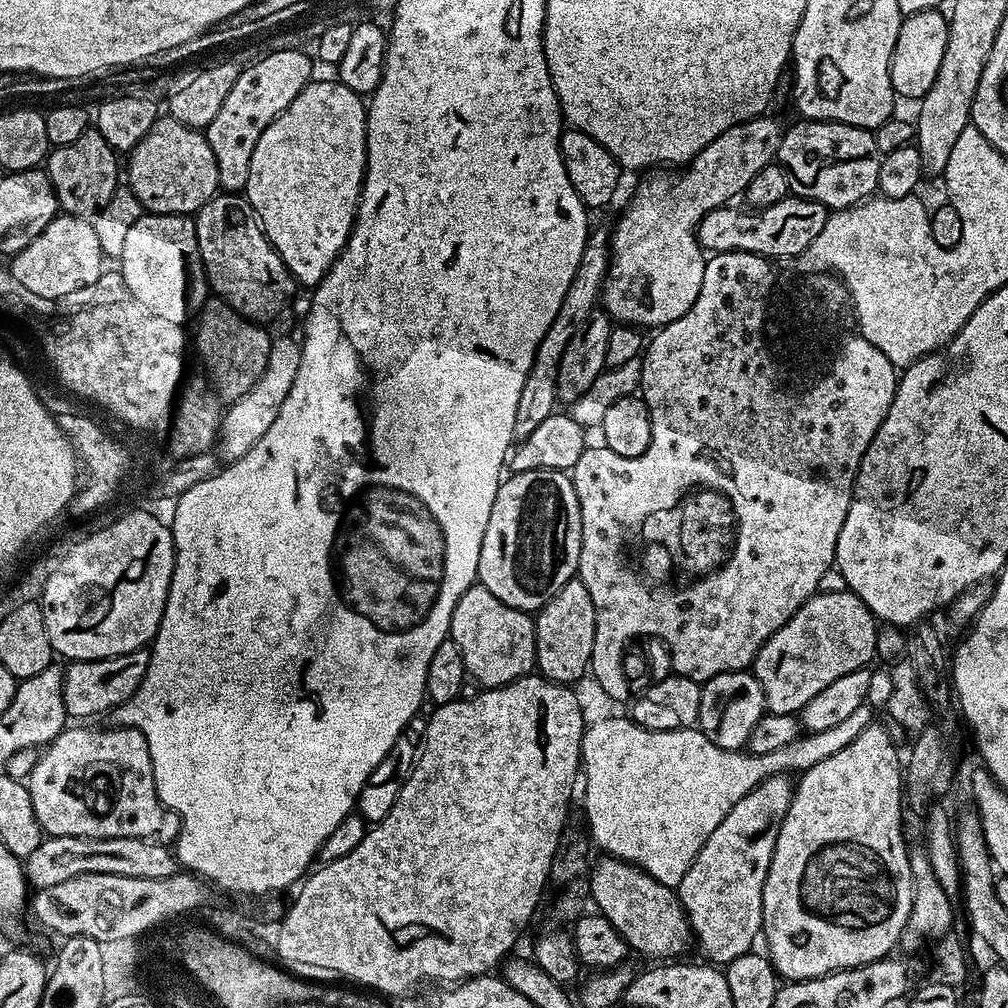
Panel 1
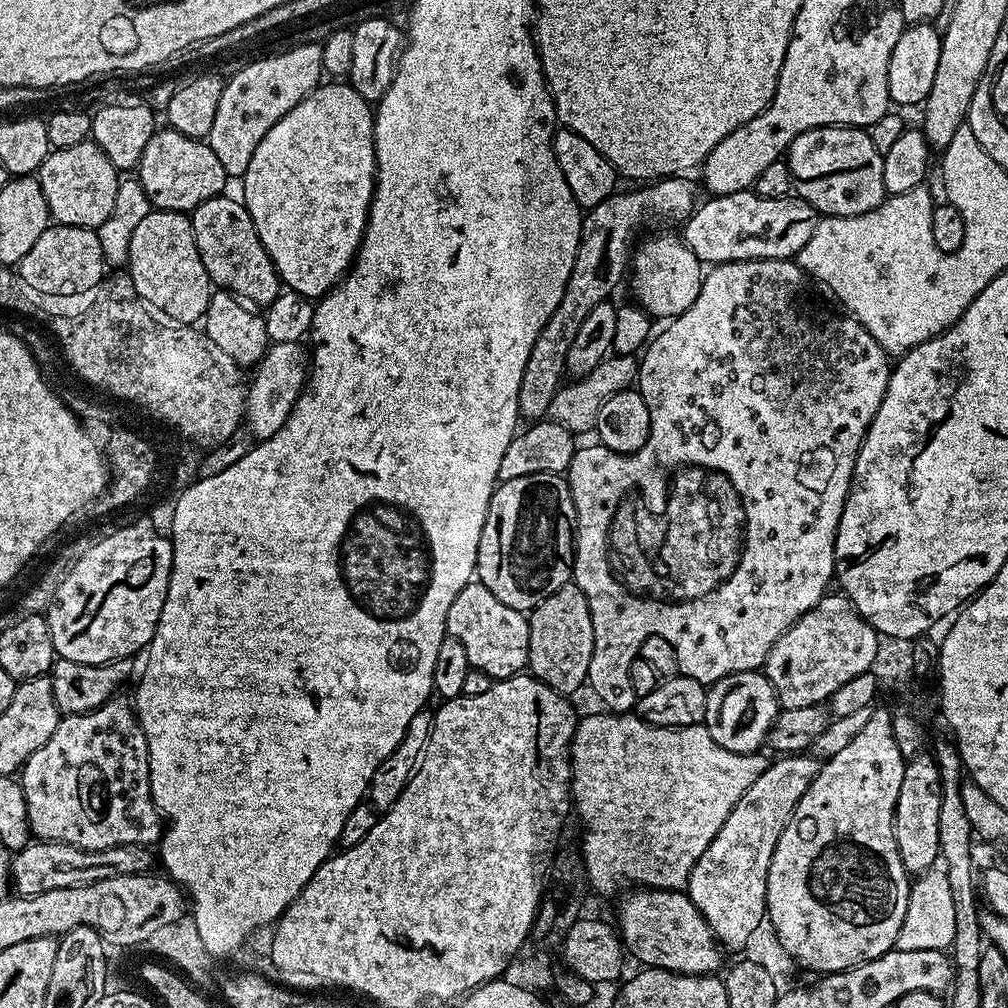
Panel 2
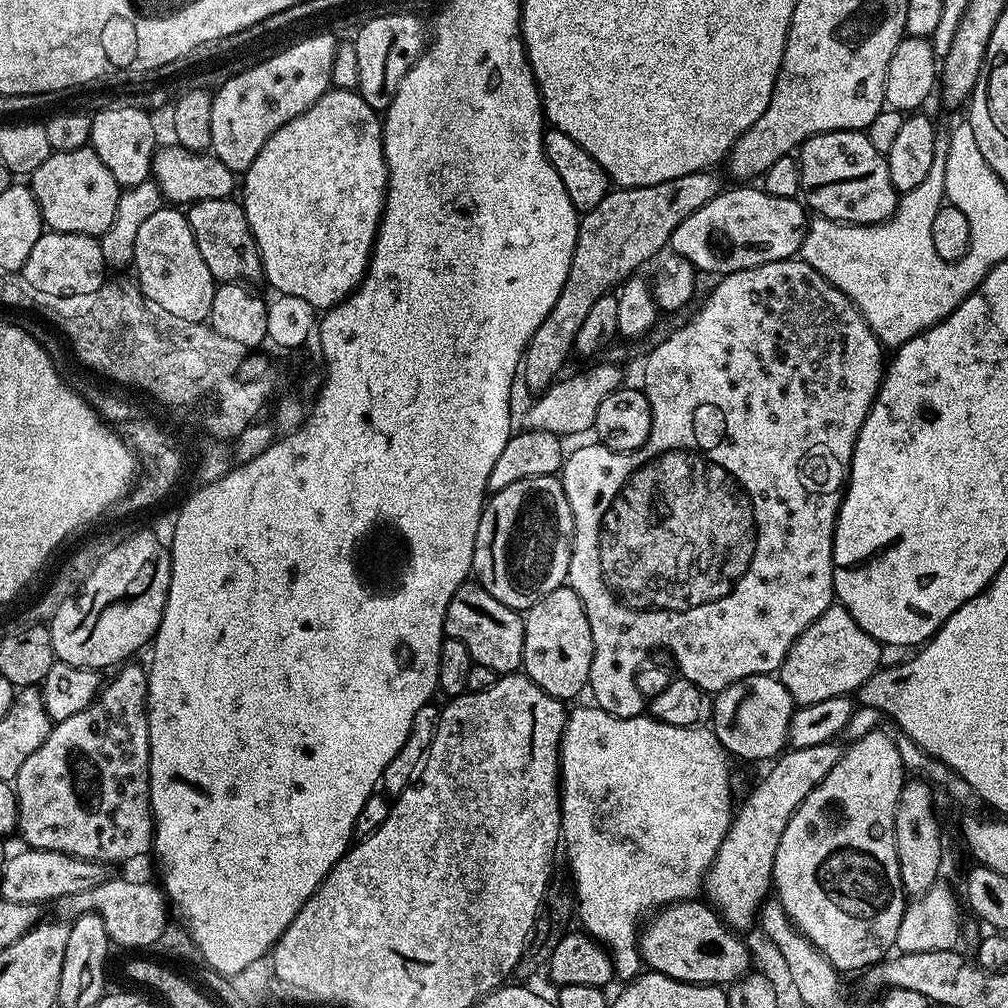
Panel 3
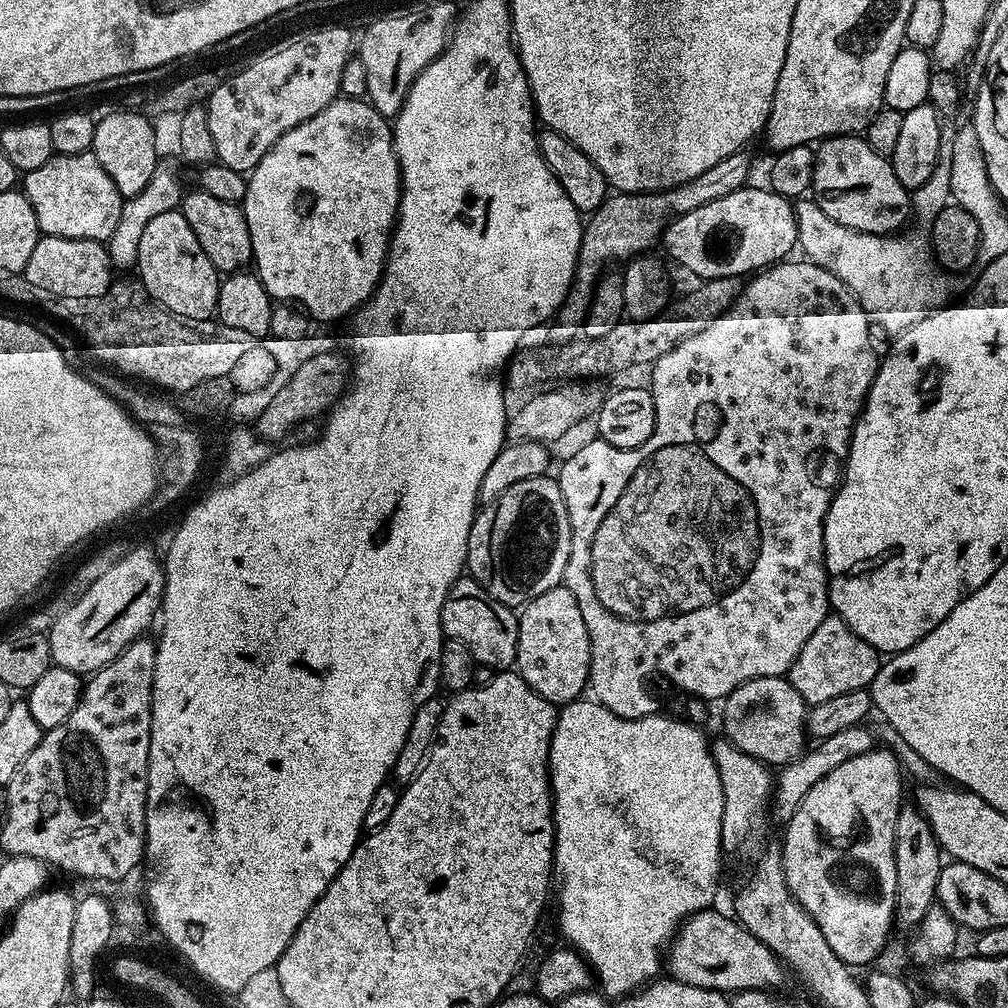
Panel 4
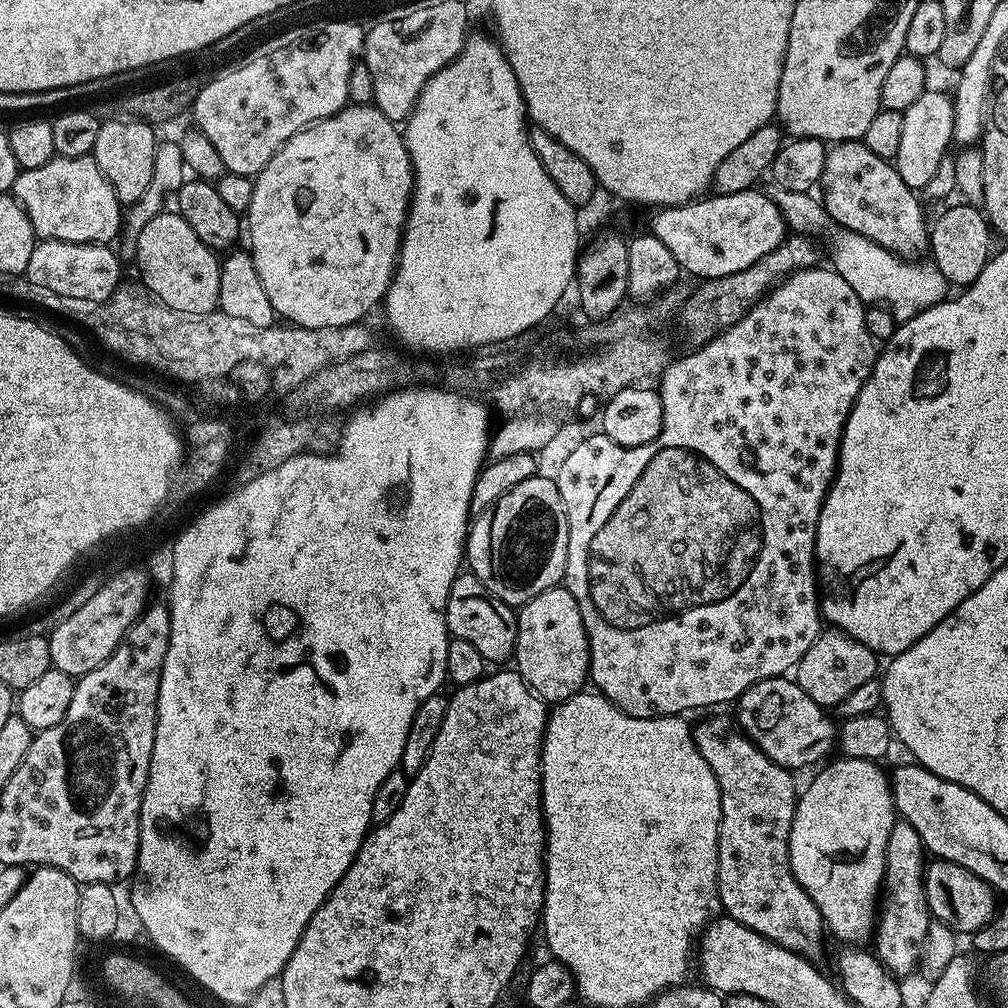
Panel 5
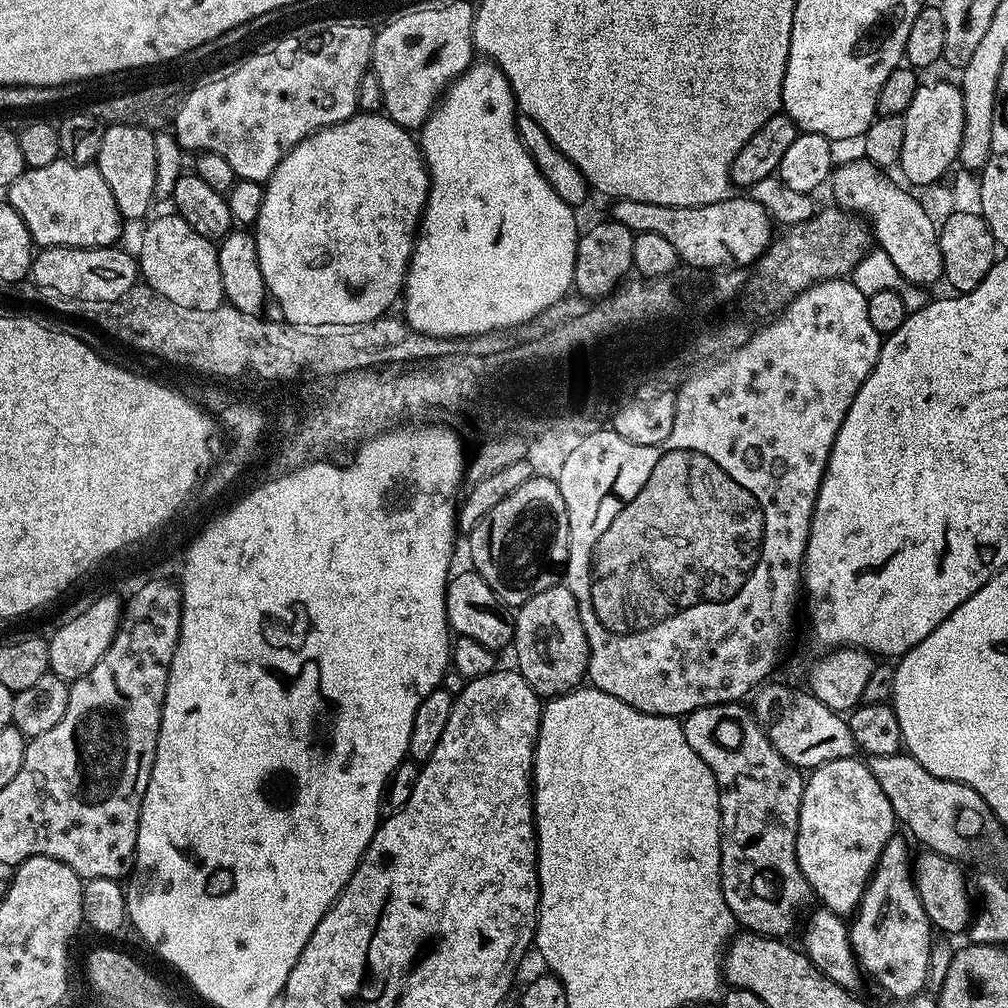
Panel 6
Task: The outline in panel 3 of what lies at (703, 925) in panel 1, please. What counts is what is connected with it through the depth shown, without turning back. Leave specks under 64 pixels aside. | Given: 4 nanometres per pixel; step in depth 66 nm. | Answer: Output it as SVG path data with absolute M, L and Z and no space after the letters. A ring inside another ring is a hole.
M839 743L818 746L789 747L780 753L772 769L756 784L744 805L735 809L728 832L718 846L718 854L708 867L703 891L711 907L720 913L725 924L733 930L748 930L757 923L758 913L773 887L772 867L776 861L778 842L786 834L790 818L802 806L806 794L814 790L838 766L842 755Z

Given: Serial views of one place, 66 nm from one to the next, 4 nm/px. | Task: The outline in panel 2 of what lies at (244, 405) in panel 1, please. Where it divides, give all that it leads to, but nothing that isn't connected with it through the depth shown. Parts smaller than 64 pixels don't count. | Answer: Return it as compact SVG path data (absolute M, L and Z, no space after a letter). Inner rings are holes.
M300 342L271 343L259 359L256 376L246 390L245 423L257 441L268 440L282 428L307 381L308 356Z

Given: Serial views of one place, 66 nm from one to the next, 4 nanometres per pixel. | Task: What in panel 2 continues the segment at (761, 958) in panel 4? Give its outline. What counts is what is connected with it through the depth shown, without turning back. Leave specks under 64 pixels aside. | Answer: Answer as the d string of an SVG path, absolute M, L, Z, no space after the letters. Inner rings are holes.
M670 888L632 890L620 904L618 935L626 949L645 968L661 968L687 976L706 976L719 973L725 949L688 897L687 891Z

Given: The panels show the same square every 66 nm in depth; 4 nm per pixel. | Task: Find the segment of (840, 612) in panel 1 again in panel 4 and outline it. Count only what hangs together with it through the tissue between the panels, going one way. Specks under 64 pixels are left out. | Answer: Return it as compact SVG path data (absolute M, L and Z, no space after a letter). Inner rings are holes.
M829 614L822 622L822 626L818 626L818 630L810 634L810 642L802 646L798 658L786 673L786 679L794 686L794 690L798 690L798 694L802 694L805 704L811 706L818 702L827 702L837 694L846 694L846 690L868 688L878 674L881 663L881 657L875 648L871 648L864 640L856 637L841 616Z

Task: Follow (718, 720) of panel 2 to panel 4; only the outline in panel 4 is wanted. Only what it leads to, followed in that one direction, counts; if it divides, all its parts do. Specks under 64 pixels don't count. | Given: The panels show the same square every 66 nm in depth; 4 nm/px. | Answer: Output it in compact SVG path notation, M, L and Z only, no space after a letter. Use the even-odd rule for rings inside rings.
M784 676L754 678L738 686L729 696L725 696L722 707L724 707L723 735L734 746L738 746L738 750L750 754L755 760L769 766L783 766L799 760L800 753L805 751L809 705L805 704L802 694L798 694L798 690L794 690L794 686Z

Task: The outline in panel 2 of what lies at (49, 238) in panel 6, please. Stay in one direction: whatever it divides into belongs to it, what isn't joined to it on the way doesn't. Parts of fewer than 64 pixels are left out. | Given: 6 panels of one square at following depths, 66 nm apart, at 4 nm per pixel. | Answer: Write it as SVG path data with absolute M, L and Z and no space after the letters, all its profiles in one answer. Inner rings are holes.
M91 138L78 146L52 148L38 173L42 194L46 194L48 215L55 223L97 230L113 213L121 177L110 158Z

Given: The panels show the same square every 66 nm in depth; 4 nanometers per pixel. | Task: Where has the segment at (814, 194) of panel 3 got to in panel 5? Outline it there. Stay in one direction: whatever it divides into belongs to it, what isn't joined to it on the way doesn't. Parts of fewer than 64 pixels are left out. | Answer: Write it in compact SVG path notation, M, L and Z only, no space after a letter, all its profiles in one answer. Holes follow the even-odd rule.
M840 142L828 148L828 157L824 173L820 179L819 187L824 188L822 201L828 212L829 221L841 229L848 229L858 233L870 242L886 250L895 252L903 258L920 258L929 251L928 233L930 231L929 221L924 221L924 208L920 205L917 193L898 174L895 163L878 158L878 154L870 154L870 150L863 142Z

